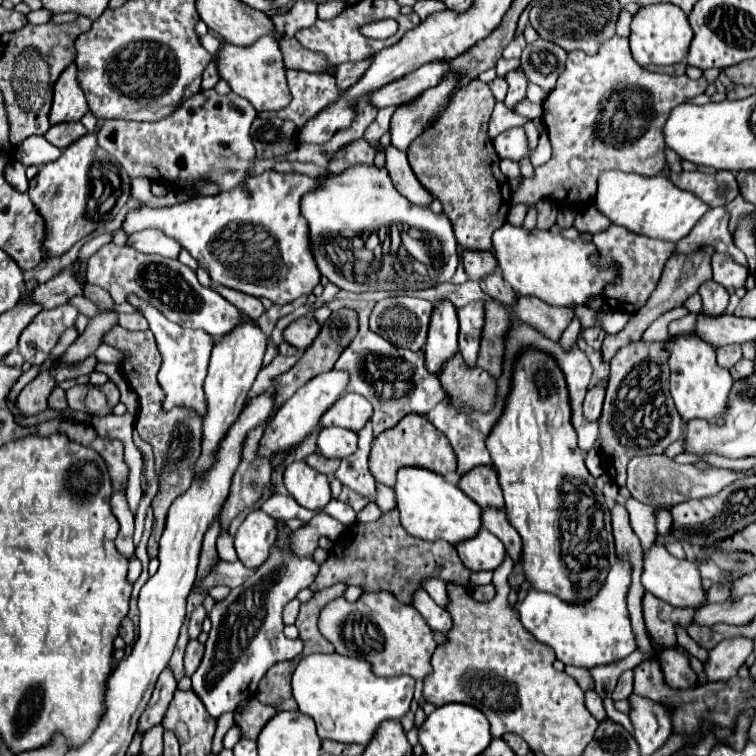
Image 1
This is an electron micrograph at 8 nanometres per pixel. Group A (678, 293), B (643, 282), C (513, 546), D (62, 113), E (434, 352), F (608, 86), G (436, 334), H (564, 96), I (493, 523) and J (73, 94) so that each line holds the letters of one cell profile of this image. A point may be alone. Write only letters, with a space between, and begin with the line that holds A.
A
B
C I
D J
E G
F H

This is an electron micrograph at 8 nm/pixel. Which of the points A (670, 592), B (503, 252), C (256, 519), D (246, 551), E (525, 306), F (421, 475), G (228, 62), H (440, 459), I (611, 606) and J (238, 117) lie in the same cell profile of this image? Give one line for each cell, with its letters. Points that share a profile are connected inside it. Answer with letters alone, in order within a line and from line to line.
A
B
C D
E
F
G
H
I
J

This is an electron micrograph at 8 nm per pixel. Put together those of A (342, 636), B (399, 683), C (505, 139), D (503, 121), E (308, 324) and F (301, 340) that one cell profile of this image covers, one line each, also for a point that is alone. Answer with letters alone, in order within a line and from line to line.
A
B
C
D
E F

